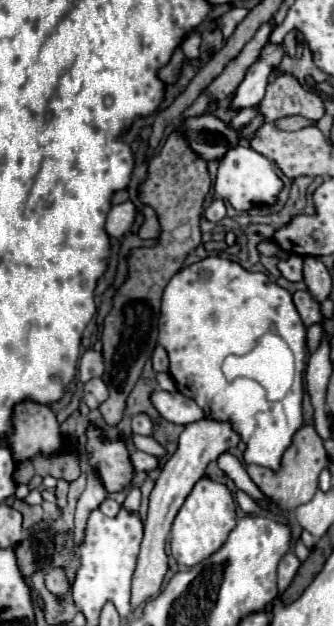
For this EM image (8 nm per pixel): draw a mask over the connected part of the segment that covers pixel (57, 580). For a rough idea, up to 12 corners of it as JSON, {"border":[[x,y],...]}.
{"border":[[60,569],[46,573],[48,591],[58,597],[70,589]]}

